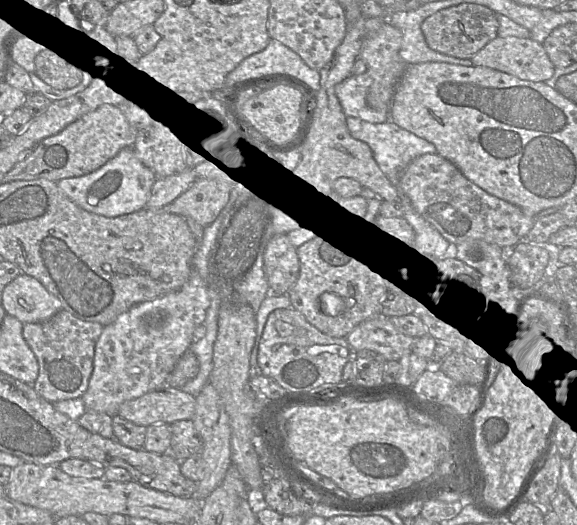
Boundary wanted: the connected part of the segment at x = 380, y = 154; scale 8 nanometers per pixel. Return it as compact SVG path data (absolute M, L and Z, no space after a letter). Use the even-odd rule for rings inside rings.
M346 117L346 124L354 139L364 142L370 147L378 167L397 188L401 174L414 159L424 154L437 153L432 143L419 138L390 120L382 124L374 124L359 118Z

